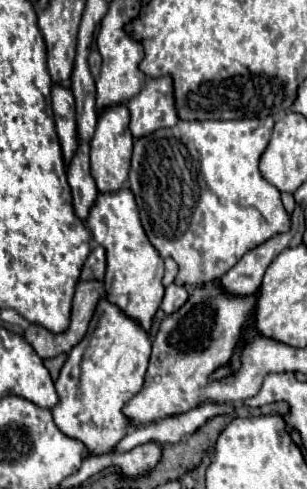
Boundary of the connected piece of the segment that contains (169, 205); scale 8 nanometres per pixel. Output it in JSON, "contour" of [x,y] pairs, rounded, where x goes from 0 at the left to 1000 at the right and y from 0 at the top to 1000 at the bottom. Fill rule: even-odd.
{"contour":[[[870,237],[870,241],[818,241],[818,245],[668,245],[668,249],[648,249],[648,245],[596,249],[596,245],[583,245],[564,262],[524,262],[524,266],[505,266],[492,278],[440,286],[433,327],[427,327],[427,348],[420,348],[420,384],[427,384],[427,393],[433,393],[440,409],[446,409],[459,458],[472,466],[472,479],[479,479],[485,495],[498,499],[498,507],[518,515],[524,528],[550,524],[583,544],[583,560],[577,560],[570,581],[590,581],[590,585],[661,585],[674,577],[694,577],[694,573],[720,569],[733,556],[746,556],[805,511],[870,495],[896,479],[915,479],[915,474],[941,470],[941,438],[922,425],[915,393],[889,376],[876,376],[844,352],[844,323],[850,323],[850,315],[863,311],[863,303],[876,294],[876,278],[889,270],[889,258],[896,258],[896,249],[889,249],[883,237]]]}

